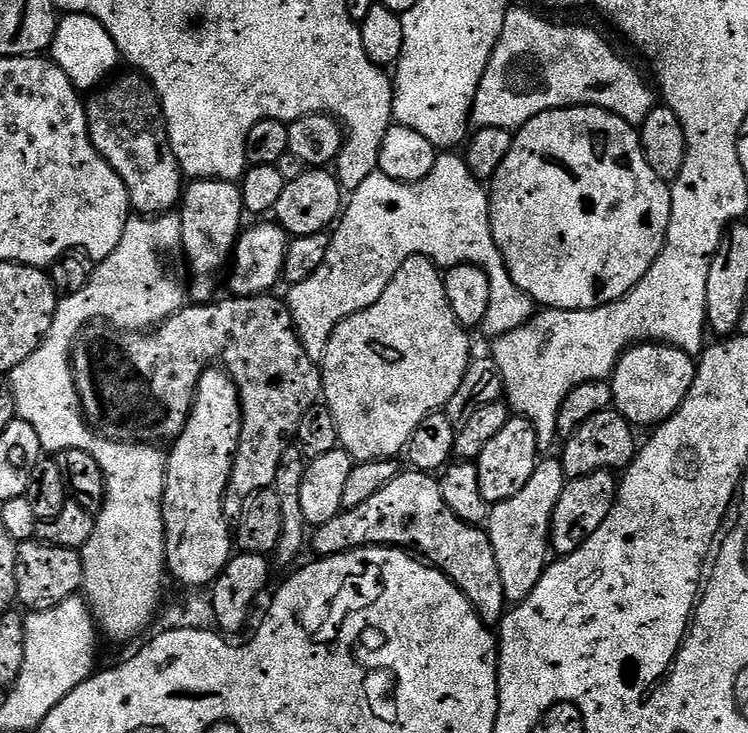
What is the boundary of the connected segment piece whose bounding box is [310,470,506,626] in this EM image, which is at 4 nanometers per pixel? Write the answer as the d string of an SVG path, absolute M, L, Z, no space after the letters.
M415 470L401 471L389 484L382 486L382 490L374 494L374 498L362 502L362 506L341 510L334 518L330 518L330 522L319 525L313 532L316 533L313 536L311 533L310 548L313 548L316 551L315 555L320 558L336 556L339 552L349 552L351 548L369 546L391 546L411 550L426 558L427 563L440 569L444 575L453 580L485 624L496 626L504 618L506 601L502 590L502 574L498 574L498 558L494 558L494 546L487 531L474 524L463 524L458 514L454 514L454 510L446 506L446 498L442 498L440 481L435 475Z

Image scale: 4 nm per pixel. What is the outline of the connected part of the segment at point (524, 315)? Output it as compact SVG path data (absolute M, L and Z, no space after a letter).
M460 154L437 155L434 170L430 170L425 180L413 184L395 180L377 170L366 178L366 182L362 182L362 186L351 189L349 196L352 197L349 200L347 197L343 205L322 266L318 266L318 270L314 270L306 282L298 282L287 289L286 303L306 354L310 354L314 361L323 361L332 331L354 313L366 310L366 306L374 306L374 302L382 298L382 290L390 286L390 278L398 274L398 266L402 266L402 262L411 256L425 256L441 270L459 264L476 264L483 269L490 278L490 310L482 325L482 332L488 338L501 336L526 323L534 314L534 302L516 285L514 278L510 278L510 270L494 242L494 234L490 230L488 194L489 189L476 180L474 174L470 174Z

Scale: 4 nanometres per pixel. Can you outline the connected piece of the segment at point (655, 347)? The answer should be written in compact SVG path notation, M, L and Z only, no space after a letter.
M645 342L633 344L616 362L612 371L612 402L615 411L621 412L633 426L651 429L669 420L682 406L686 394L696 377L697 361L671 344Z

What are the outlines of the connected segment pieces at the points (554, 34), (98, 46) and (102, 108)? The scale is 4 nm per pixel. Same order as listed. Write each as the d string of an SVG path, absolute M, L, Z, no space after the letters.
M513 6L508 9L502 34L490 54L485 73L473 99L471 123L476 128L498 126L515 130L530 122L543 112L555 108L601 108L613 112L627 124L639 126L646 114L654 107L652 92L644 76L624 56L619 56L592 28L579 28L576 24L551 24L524 8Z
M70 12L56 21L50 59L60 67L62 74L66 74L66 78L70 78L77 92L88 94L99 89L117 71L116 63L121 63L122 57L114 38L110 38L106 26L102 26L98 18L85 12Z
M128 70L125 76L109 79L87 97L90 138L102 158L122 178L128 191L128 203L148 218L173 211L181 203L186 177L168 141L164 111L156 87L147 76Z

